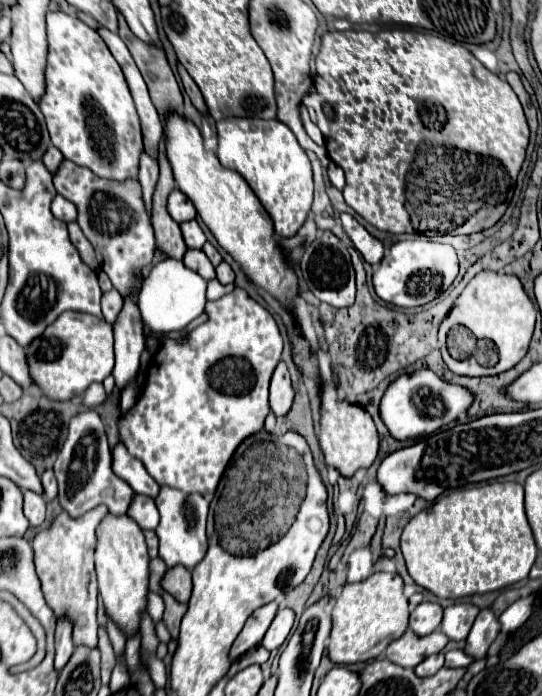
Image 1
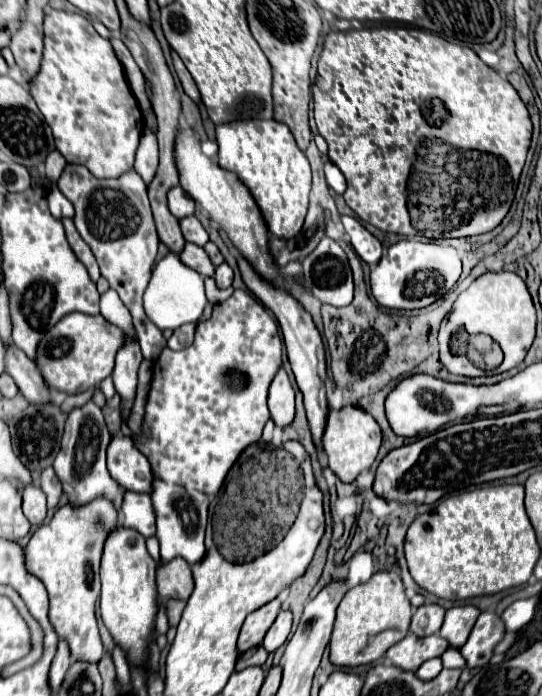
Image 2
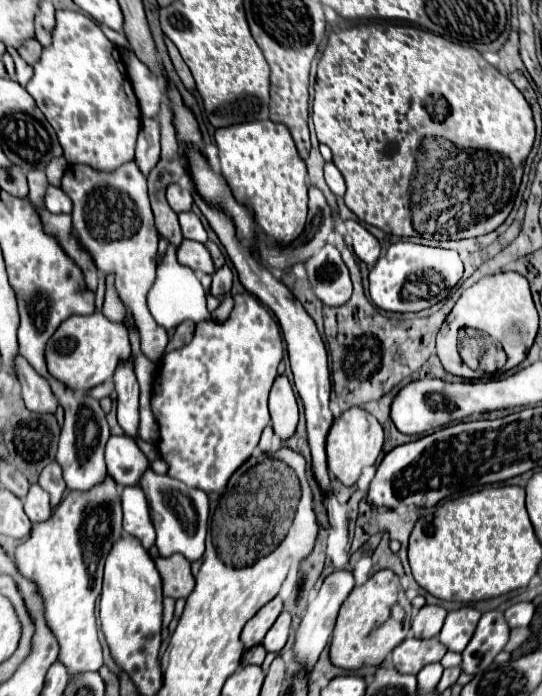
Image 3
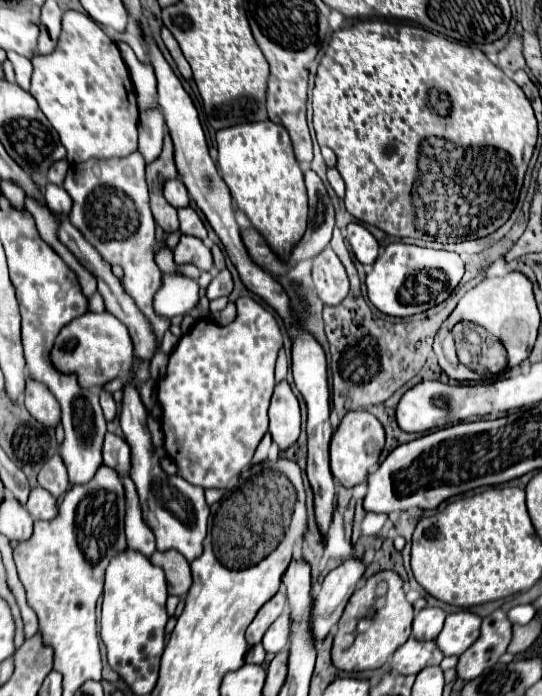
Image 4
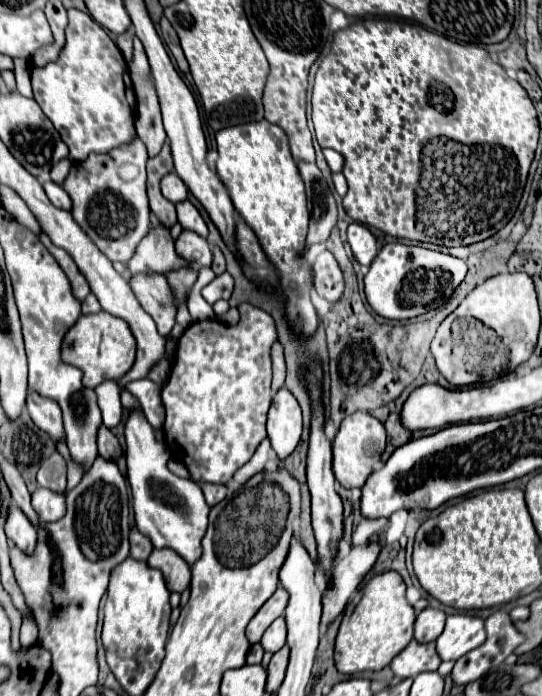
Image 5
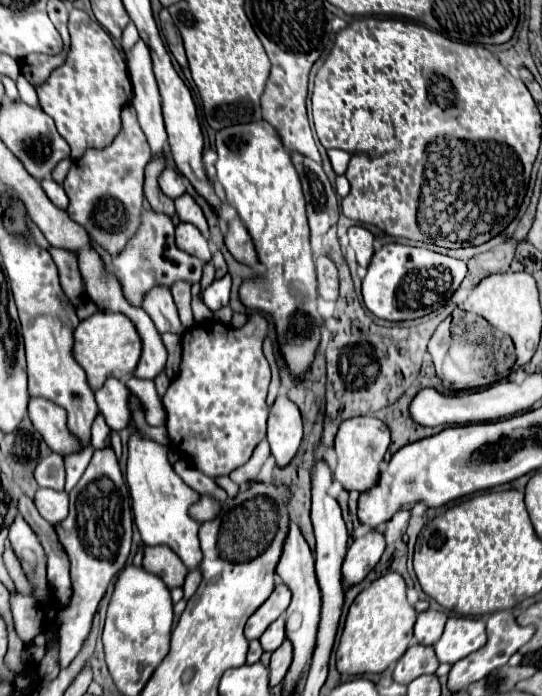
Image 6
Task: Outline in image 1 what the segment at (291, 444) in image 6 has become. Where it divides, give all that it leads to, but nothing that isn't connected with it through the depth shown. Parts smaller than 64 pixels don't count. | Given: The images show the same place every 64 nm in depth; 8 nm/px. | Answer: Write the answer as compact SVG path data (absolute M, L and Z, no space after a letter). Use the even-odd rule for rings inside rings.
M280 360L270 382L270 408L276 416L284 416L290 410L292 400L294 400L294 388L290 382L290 372L284 360Z

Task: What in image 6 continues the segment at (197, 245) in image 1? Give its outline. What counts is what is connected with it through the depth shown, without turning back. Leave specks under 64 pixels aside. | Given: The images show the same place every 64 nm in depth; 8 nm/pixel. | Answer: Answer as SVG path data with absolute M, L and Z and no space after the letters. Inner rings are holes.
M188 194L176 198L174 202L176 202L176 214L178 214L180 222L194 224L204 236L208 236L208 224L206 224L206 218L204 218L200 206Z

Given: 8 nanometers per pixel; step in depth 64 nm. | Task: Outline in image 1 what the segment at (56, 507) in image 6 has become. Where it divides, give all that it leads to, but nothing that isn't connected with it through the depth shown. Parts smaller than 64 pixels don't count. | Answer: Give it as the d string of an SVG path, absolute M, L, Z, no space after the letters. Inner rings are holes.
M24 490L24 516L28 518L30 526L38 528L44 522L44 512L46 512L46 500L32 490Z

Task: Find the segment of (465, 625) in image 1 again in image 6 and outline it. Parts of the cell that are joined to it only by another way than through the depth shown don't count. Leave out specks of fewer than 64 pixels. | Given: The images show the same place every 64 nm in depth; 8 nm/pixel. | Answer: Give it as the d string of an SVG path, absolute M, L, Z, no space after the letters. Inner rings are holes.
M450 616L442 638L434 644L440 662L458 662L486 644L486 630L480 618Z

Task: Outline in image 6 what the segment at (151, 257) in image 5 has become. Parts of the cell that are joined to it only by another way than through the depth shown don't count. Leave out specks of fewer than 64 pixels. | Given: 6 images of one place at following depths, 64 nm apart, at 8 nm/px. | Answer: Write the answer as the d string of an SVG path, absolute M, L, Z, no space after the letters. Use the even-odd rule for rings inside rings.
M144 210L144 220L142 220L140 230L128 242L128 248L124 248L124 254L120 254L114 260L112 270L116 272L116 278L124 284L124 292L128 292L128 298L132 298L136 306L140 306L144 292L156 284L170 286L176 280L198 282L202 278L202 266L204 264L200 264L200 260L176 248L174 224L172 220L168 220L168 216L160 216L152 210Z

